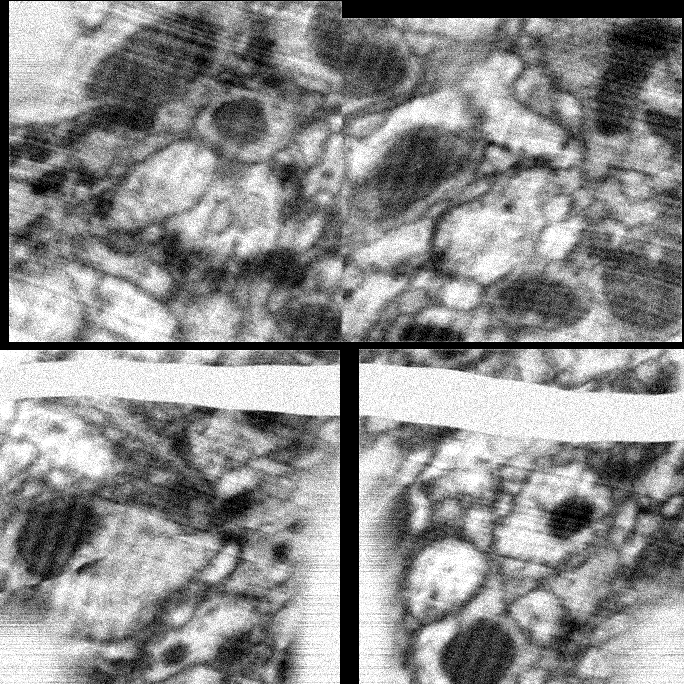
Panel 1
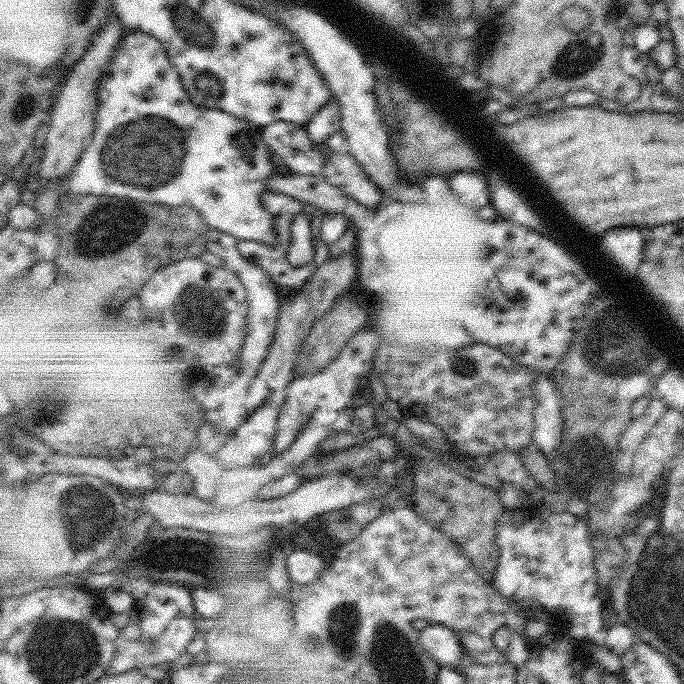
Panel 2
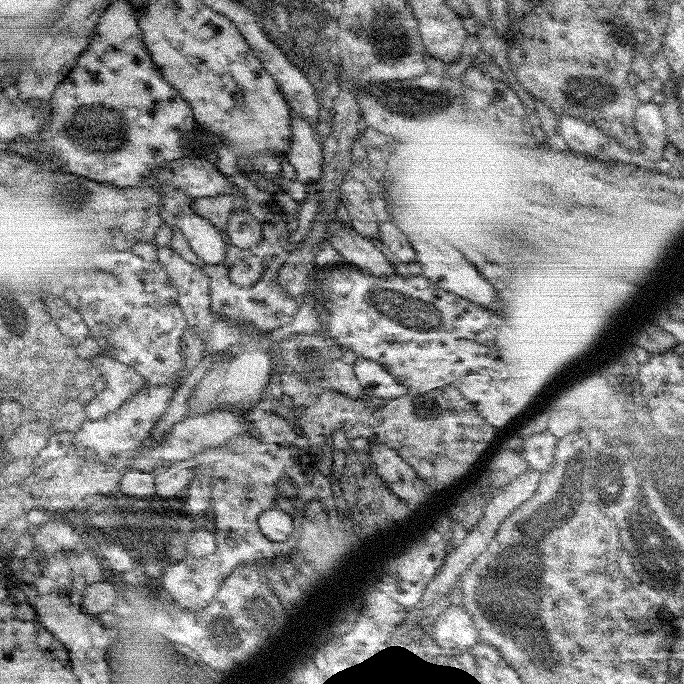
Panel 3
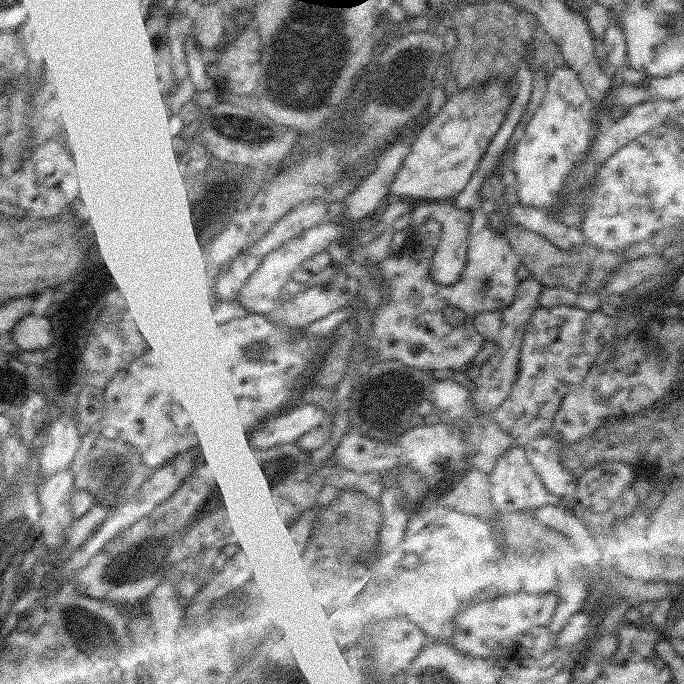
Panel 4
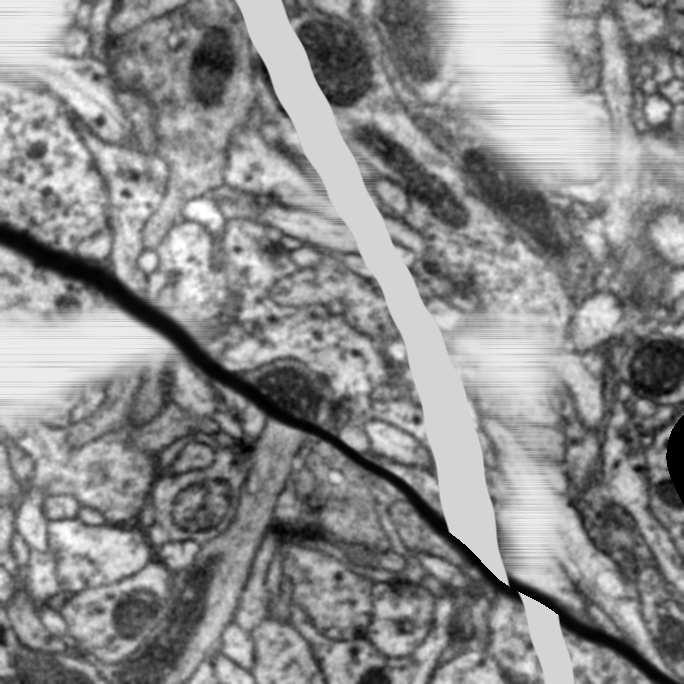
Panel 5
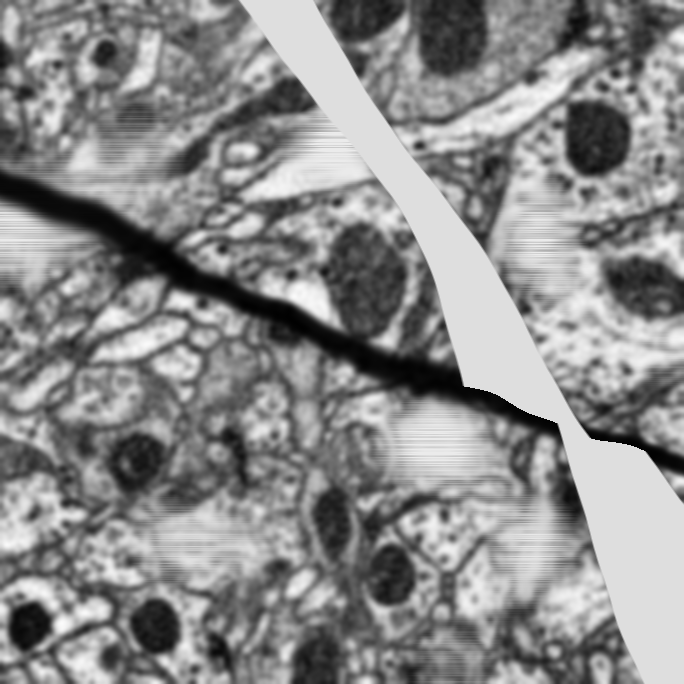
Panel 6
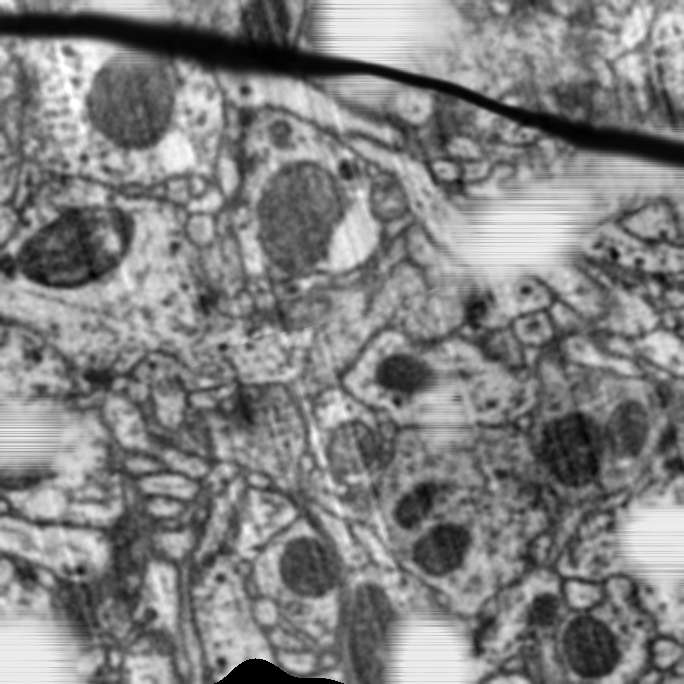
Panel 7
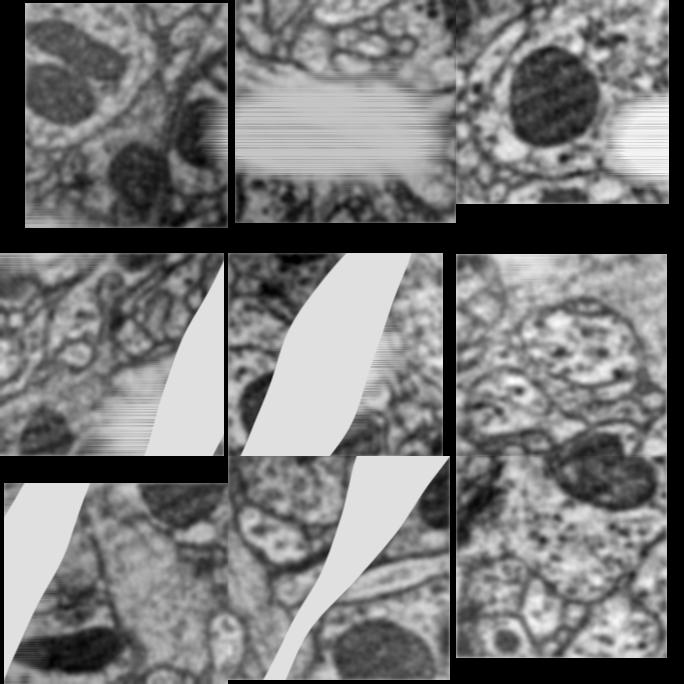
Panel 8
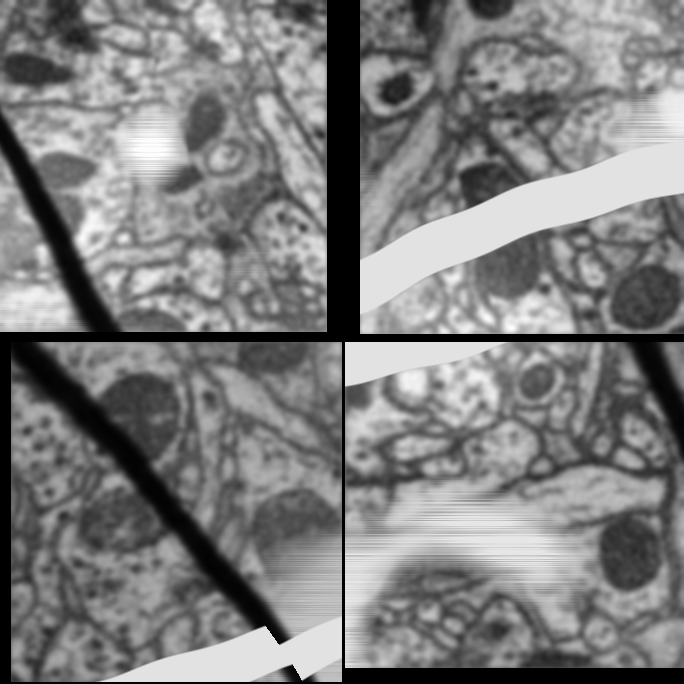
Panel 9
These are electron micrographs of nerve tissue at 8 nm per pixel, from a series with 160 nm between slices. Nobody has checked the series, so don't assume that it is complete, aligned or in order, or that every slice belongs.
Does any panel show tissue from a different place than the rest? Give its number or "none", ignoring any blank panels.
1

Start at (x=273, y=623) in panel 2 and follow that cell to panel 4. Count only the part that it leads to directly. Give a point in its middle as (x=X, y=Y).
(x=457, y=561)

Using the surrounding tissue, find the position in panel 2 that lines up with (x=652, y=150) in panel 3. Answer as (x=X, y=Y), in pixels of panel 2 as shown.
(x=634, y=86)

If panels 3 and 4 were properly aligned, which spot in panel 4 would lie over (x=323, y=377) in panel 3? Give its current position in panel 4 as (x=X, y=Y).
(x=366, y=411)

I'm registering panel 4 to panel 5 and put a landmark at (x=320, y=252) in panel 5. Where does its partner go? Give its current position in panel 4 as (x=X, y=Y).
(x=359, y=250)

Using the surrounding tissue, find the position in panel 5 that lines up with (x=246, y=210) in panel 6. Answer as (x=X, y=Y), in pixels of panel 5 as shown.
(x=339, y=257)

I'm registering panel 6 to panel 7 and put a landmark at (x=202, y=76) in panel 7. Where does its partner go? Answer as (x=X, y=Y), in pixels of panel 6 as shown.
(x=529, y=127)

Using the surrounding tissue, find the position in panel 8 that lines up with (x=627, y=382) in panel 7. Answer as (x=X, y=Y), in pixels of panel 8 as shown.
(x=50, y=398)

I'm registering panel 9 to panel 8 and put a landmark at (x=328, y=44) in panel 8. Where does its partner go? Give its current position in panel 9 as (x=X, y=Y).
(x=488, y=453)

